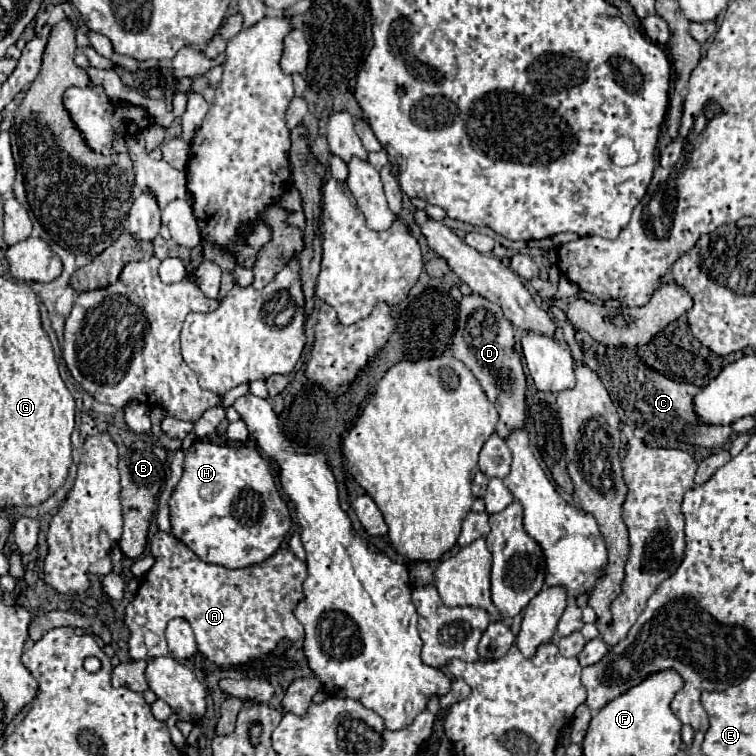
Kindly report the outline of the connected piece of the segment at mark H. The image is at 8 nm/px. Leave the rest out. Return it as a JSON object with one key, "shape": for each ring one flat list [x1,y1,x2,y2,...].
{"shape":[[191,445,169,507,171,533,203,561,231,569,265,561,279,549,291,527,291,515,275,485,269,461,253,447]]}

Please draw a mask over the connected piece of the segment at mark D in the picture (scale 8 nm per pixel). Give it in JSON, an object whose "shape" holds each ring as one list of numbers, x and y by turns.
{"shape":[[471,293,459,303,459,323,453,337,453,355,463,361,481,383,489,401,499,411,497,433,507,437,513,429,523,427,525,419,525,373,519,353,515,351,515,327,505,319,499,305]]}

